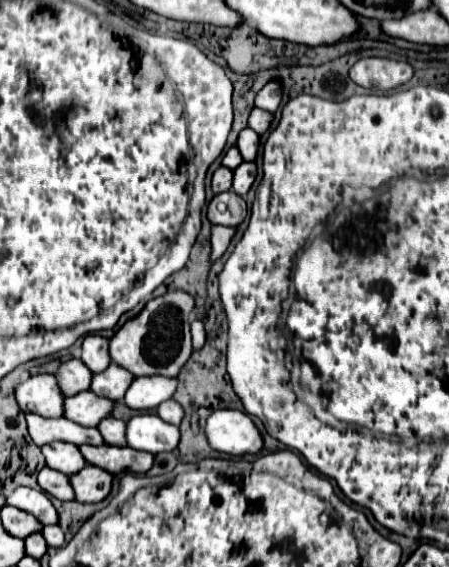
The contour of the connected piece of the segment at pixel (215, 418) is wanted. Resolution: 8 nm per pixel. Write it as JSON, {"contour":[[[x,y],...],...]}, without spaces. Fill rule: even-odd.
{"contour":[[[237,409],[215,411],[207,419],[207,439],[215,451],[227,455],[255,455],[263,449],[263,437],[251,417]]]}

